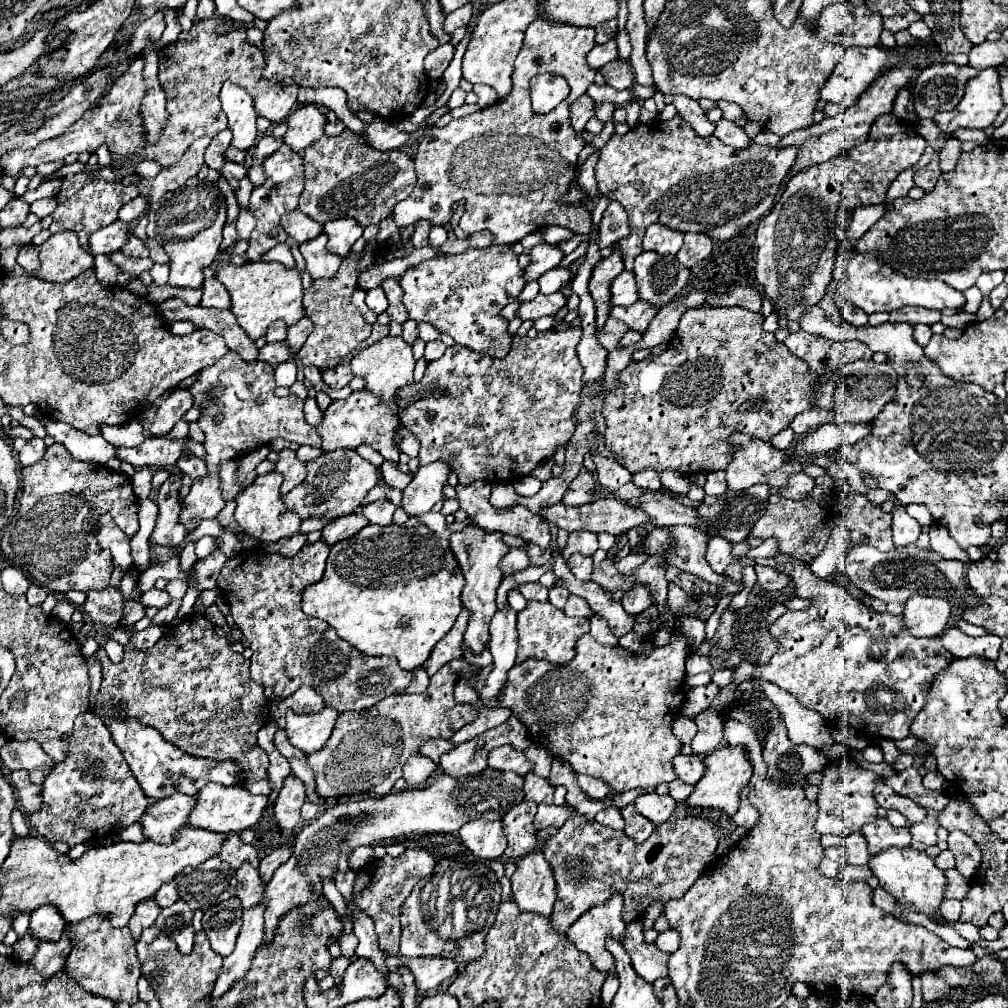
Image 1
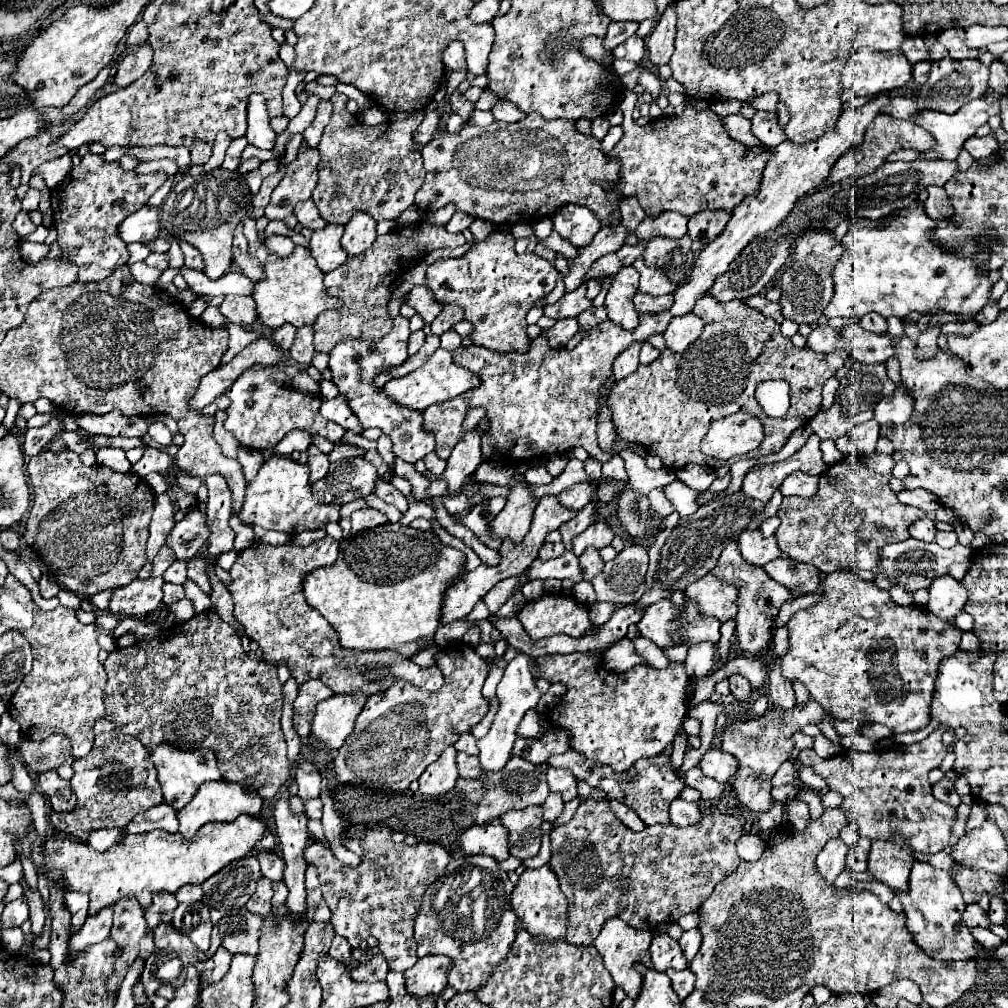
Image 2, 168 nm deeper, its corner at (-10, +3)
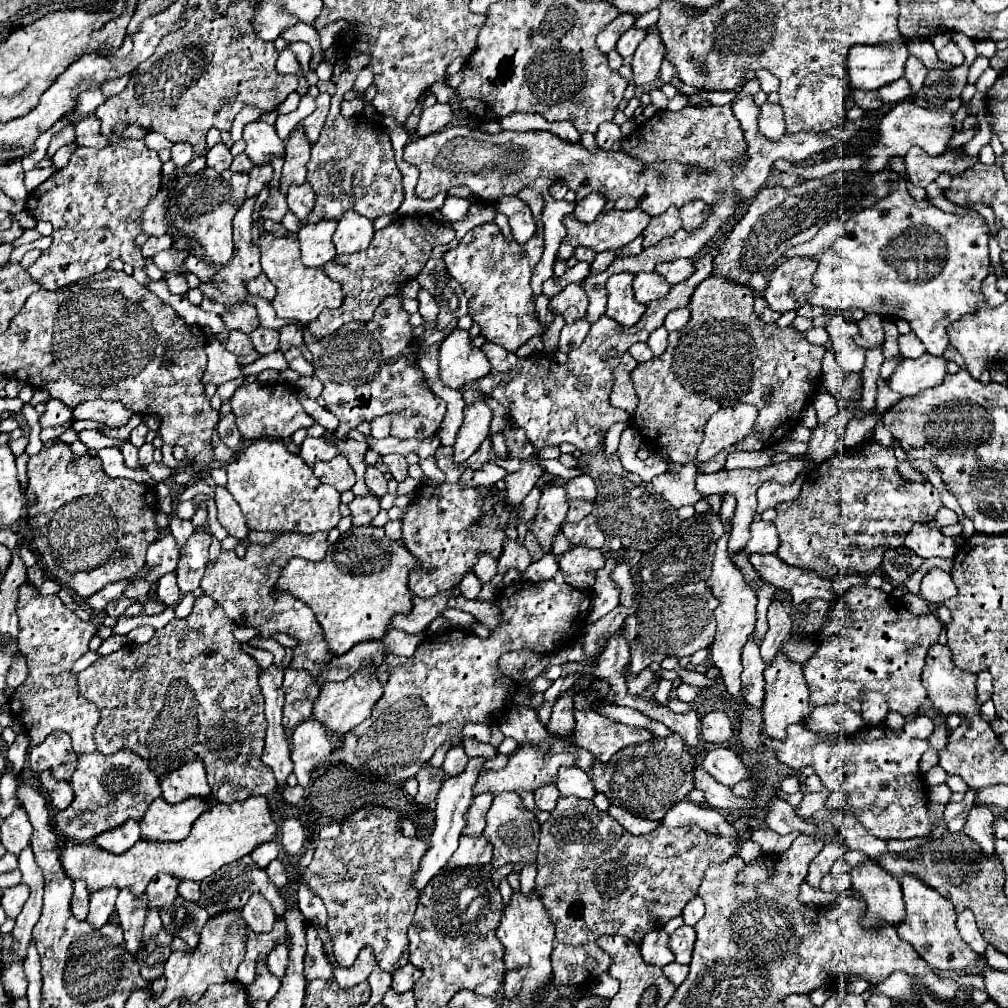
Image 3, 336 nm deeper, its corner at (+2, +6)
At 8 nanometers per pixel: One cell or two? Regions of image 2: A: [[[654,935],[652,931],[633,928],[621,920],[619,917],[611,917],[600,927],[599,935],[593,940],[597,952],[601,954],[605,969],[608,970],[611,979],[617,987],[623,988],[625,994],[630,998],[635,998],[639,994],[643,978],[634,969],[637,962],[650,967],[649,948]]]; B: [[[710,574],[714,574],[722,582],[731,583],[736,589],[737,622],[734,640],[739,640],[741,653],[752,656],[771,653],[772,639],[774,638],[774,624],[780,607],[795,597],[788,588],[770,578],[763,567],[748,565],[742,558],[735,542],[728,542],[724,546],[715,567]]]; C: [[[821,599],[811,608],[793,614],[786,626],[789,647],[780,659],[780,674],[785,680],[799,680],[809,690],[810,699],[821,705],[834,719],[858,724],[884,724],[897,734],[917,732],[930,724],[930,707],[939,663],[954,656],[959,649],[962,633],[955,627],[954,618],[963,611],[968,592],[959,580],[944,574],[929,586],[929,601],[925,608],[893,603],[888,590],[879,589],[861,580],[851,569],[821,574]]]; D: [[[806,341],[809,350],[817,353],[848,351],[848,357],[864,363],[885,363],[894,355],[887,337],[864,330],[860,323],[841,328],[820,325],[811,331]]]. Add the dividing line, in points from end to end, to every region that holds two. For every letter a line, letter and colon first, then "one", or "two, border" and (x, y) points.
A: one
B: one
C: two, border (924, 608), (940, 620), (952, 622)
D: one

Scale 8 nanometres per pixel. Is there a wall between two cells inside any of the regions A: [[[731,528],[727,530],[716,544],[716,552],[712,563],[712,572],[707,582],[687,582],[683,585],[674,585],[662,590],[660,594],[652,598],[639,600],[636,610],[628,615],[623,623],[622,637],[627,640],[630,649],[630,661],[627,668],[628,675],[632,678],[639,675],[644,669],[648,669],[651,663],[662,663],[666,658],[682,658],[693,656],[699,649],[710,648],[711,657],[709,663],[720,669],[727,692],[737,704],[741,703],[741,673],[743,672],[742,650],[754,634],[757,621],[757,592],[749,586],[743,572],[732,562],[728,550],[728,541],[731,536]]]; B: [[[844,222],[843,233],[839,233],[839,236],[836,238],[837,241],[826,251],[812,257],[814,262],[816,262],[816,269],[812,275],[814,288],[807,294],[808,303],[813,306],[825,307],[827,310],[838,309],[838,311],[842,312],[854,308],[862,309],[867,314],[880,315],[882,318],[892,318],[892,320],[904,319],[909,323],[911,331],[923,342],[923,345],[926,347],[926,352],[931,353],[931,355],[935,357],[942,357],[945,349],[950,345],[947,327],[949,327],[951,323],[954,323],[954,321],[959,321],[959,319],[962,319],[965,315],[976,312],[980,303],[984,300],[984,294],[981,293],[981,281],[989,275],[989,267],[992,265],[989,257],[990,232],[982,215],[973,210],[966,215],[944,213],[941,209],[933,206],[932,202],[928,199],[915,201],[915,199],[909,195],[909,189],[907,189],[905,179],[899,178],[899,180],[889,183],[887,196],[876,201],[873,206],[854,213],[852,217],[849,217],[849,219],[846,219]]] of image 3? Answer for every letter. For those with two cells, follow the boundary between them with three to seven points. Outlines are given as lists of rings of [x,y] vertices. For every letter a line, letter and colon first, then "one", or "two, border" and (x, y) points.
A: two, border (707, 582), (707, 586), (719, 602), (713, 612), (715, 633), (709, 645), (710, 647)
B: one

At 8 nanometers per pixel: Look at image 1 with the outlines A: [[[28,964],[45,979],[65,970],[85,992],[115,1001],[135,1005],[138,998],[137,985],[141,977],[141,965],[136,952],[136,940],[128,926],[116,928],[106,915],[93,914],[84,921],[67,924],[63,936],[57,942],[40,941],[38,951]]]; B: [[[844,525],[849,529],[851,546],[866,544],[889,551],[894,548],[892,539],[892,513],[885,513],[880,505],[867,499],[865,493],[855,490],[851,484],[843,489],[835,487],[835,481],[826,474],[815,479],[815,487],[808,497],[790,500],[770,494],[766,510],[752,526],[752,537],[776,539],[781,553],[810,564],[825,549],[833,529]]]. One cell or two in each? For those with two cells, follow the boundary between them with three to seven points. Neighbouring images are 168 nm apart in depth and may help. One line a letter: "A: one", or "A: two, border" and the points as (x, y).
A: two, border (64, 934), (69, 937), (69, 941), (73, 945), (62, 966), (63, 969)
B: one

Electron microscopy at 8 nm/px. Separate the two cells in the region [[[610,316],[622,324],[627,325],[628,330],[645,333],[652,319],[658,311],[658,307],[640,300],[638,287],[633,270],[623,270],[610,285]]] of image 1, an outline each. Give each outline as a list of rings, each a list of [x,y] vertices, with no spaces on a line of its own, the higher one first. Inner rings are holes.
[[[623,270],[610,285],[610,304],[612,306],[629,306],[640,301],[638,287],[633,270]]]
[[[640,300],[627,307],[612,306],[610,316],[627,325],[628,330],[638,331],[638,333],[642,334],[649,328],[657,311],[658,307],[655,307],[655,305]]]

